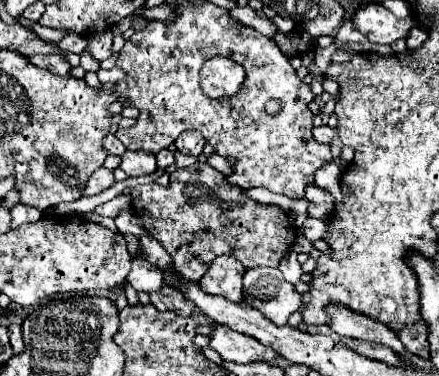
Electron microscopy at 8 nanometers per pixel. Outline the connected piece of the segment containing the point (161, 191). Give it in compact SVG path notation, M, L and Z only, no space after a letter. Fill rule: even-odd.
M195 164L189 168L173 170L167 186L161 186L157 182L135 186L131 190L131 208L135 216L141 218L147 234L151 234L171 254L175 270L187 282L199 282L211 260L221 254L235 256L239 262L243 262L245 268L279 266L281 258L289 254L297 236L297 226L279 206L259 204L247 198L239 186L231 186L221 172L209 168L207 164L201 164L201 168Z

